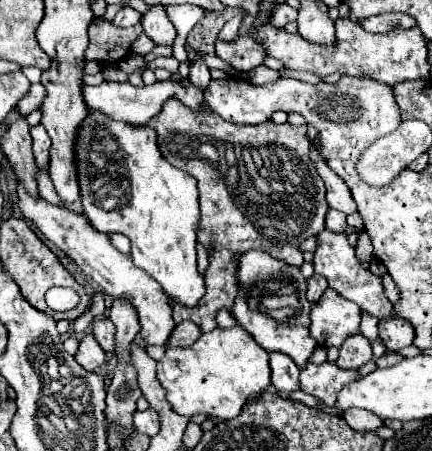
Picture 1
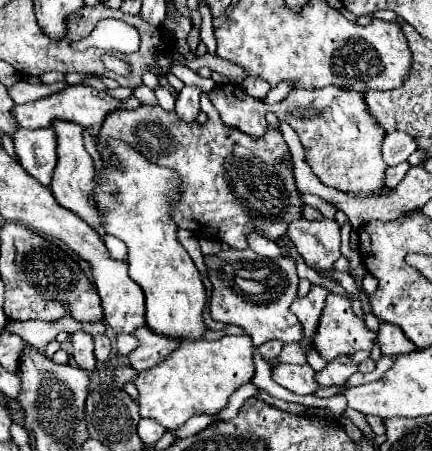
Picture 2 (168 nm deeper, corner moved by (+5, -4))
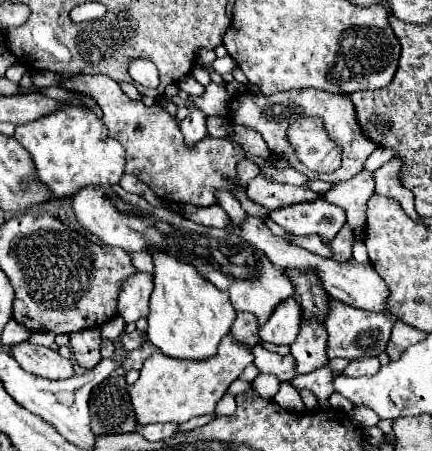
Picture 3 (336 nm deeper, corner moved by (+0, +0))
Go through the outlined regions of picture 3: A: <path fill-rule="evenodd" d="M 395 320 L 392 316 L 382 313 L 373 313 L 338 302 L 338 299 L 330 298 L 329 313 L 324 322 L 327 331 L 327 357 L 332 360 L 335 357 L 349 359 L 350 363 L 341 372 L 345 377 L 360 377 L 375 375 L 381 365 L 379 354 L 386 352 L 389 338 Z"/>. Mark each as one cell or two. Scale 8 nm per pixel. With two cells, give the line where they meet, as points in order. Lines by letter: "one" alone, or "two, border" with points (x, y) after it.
A: two, border (377, 357), (365, 356), (350, 361)

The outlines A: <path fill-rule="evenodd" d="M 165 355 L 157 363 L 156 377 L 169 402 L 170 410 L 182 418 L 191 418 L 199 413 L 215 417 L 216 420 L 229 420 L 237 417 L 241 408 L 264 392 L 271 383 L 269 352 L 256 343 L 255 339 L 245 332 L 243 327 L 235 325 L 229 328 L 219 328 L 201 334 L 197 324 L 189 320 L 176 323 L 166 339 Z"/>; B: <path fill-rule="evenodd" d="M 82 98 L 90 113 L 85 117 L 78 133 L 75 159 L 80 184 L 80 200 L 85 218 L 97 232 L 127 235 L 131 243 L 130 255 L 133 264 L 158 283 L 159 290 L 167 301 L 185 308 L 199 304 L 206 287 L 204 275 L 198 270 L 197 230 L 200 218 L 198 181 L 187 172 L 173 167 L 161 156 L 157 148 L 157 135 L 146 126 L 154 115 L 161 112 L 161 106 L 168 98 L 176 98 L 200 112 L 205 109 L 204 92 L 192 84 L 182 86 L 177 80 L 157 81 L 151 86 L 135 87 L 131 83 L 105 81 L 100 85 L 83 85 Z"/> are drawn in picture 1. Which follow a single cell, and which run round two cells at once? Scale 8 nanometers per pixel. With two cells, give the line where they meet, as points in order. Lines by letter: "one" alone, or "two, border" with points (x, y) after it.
A: two, border (201, 334), (188, 346), (167, 348)
B: two, border (90, 111), (98, 110), (115, 120), (145, 126)

